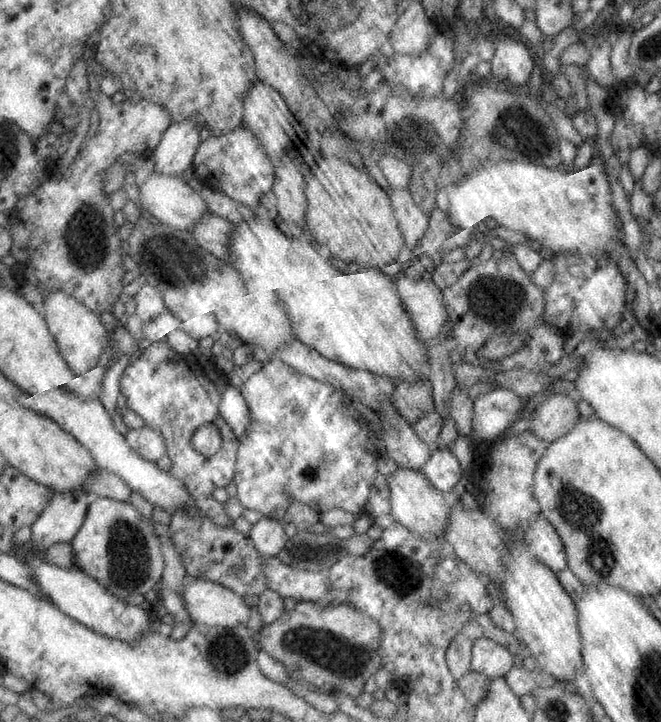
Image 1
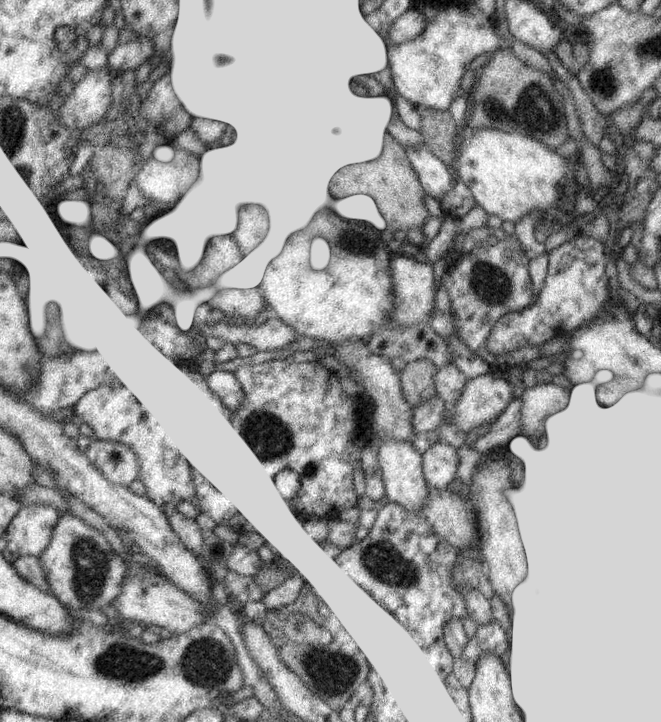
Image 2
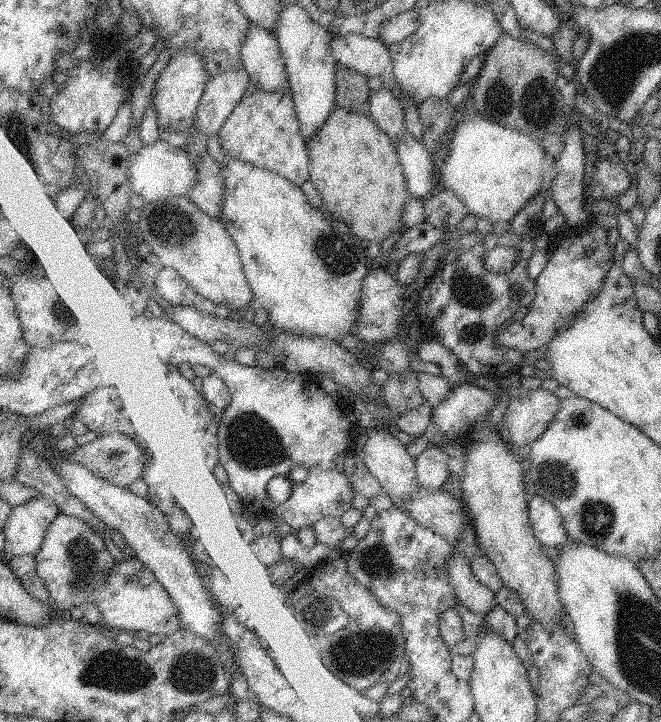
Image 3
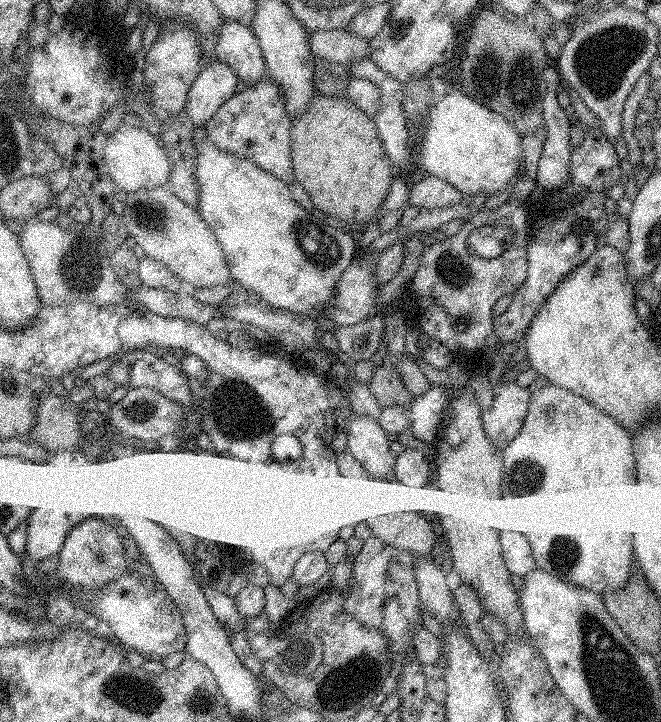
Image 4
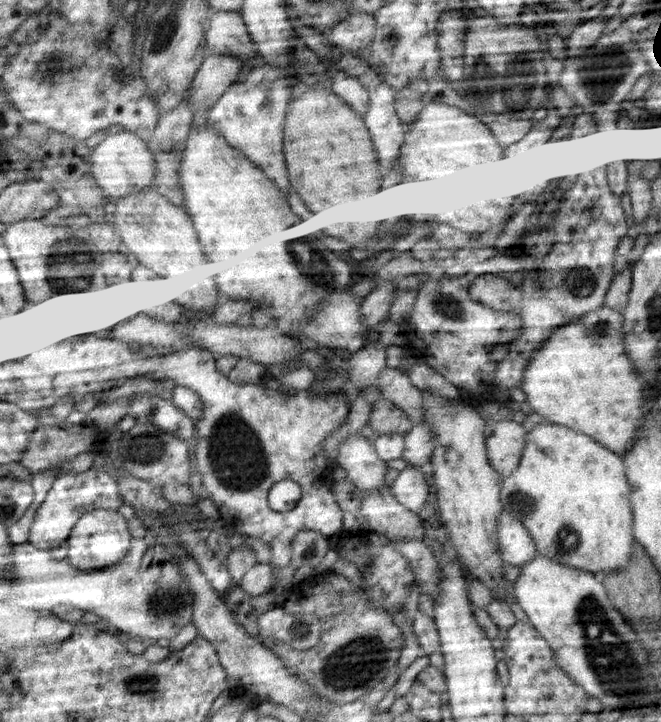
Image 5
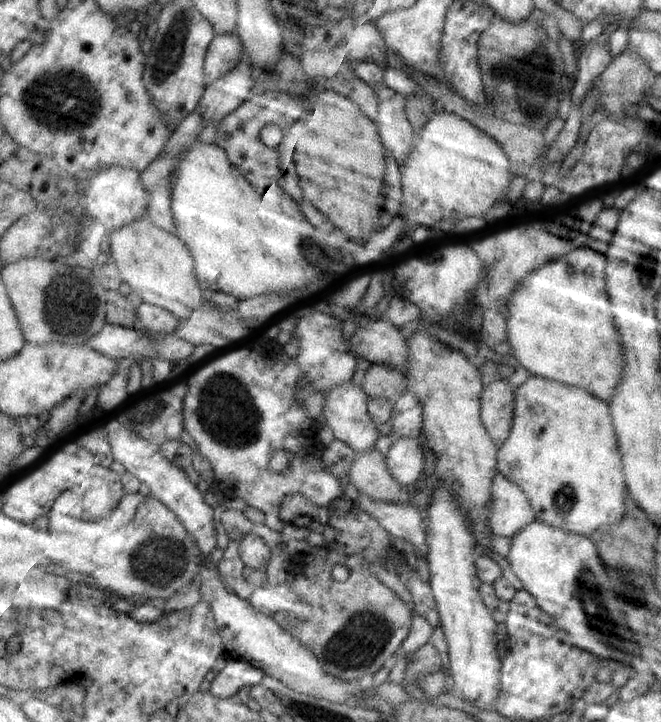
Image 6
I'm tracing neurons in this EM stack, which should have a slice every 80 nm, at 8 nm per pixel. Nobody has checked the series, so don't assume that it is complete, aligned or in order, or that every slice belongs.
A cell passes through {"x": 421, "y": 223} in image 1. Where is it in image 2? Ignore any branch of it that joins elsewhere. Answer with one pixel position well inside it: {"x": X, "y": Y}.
{"x": 435, "y": 176}

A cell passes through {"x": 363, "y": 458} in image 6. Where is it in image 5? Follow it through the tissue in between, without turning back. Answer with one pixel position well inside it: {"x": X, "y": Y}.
{"x": 385, "y": 517}

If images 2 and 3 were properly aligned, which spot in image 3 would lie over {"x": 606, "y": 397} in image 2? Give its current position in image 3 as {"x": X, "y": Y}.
{"x": 607, "y": 399}

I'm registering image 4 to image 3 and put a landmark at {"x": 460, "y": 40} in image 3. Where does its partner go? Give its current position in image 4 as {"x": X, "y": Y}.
{"x": 445, "y": 25}

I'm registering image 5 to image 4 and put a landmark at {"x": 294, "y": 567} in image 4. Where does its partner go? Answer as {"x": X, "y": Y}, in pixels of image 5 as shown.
{"x": 300, "y": 544}

